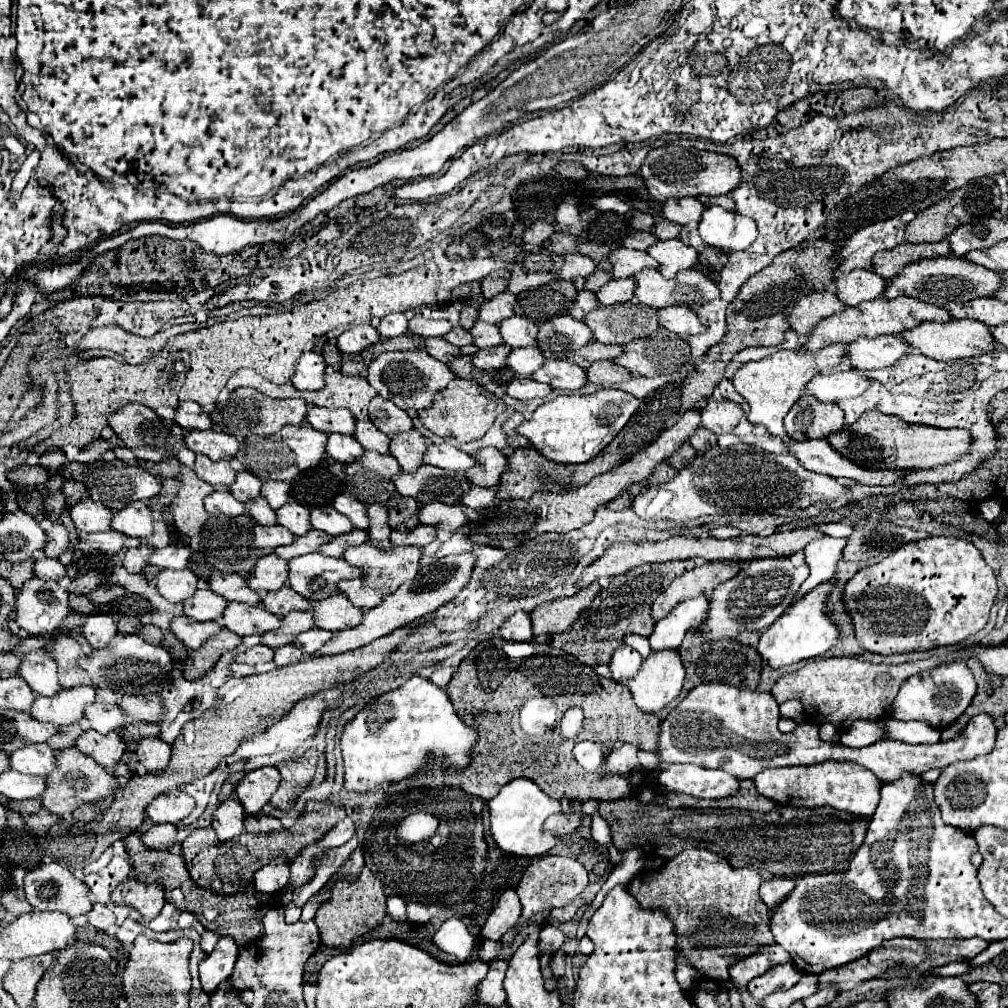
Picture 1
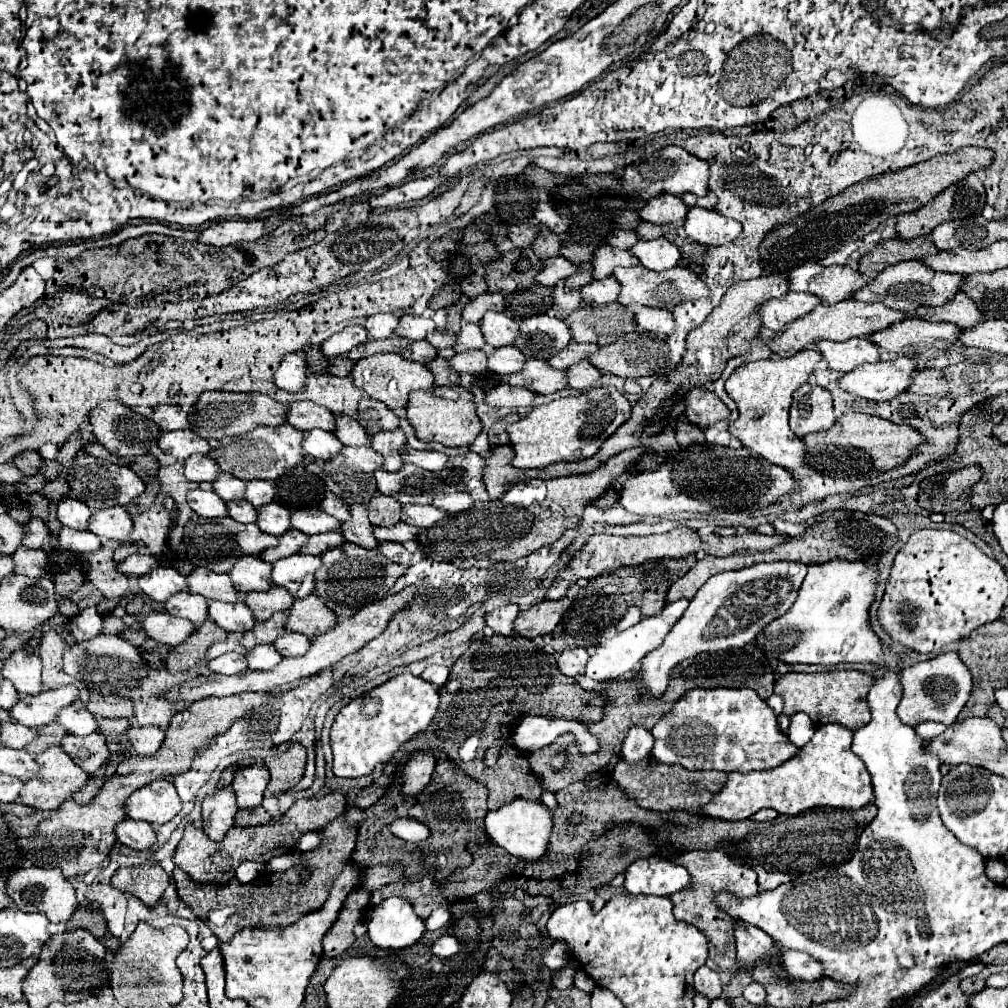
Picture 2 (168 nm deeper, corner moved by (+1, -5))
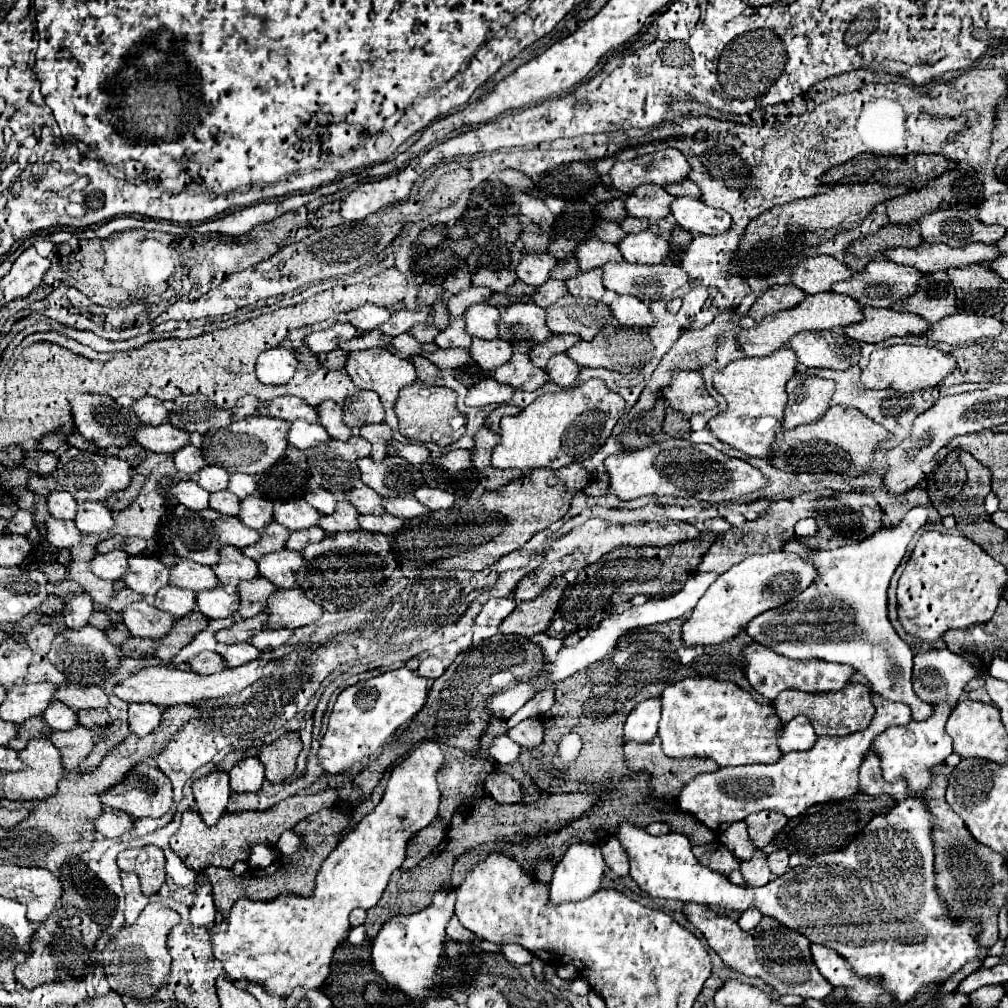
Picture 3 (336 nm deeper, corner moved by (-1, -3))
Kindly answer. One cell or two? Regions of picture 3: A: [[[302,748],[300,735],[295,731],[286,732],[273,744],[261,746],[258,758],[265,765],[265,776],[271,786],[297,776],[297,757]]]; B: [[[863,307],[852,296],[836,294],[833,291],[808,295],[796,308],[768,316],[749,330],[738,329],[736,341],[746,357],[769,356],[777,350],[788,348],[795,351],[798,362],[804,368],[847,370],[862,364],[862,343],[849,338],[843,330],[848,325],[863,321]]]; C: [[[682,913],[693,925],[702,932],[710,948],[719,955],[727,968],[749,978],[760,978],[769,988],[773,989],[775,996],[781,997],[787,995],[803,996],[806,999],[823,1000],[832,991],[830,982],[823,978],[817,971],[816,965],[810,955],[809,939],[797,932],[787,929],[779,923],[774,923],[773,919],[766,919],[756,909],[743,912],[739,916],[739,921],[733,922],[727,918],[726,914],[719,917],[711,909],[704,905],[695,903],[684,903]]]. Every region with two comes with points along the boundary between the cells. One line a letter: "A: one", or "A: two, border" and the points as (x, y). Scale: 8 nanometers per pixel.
A: one
B: two, border (842, 330), (839, 328), (803, 330), (786, 344), (787, 347)
C: two, border (764, 917), (750, 932), (742, 929), (738, 922)

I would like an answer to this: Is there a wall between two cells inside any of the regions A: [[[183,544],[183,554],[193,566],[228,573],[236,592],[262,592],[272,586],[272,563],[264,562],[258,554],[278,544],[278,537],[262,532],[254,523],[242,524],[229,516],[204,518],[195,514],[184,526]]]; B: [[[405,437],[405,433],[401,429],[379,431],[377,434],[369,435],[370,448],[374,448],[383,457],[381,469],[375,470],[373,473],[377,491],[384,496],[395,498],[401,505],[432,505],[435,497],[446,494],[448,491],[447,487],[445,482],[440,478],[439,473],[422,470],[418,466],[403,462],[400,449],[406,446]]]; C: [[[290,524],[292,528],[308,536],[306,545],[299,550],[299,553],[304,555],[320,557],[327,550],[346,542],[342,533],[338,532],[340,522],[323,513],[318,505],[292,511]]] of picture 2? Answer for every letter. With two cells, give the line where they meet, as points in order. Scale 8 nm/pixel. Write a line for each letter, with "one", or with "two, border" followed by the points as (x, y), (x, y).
A: two, border (257, 555), (245, 554), (240, 556), (228, 573)
B: two, border (403, 462), (397, 469), (392, 471), (381, 469)
C: two, border (337, 531), (326, 531), (308, 537)

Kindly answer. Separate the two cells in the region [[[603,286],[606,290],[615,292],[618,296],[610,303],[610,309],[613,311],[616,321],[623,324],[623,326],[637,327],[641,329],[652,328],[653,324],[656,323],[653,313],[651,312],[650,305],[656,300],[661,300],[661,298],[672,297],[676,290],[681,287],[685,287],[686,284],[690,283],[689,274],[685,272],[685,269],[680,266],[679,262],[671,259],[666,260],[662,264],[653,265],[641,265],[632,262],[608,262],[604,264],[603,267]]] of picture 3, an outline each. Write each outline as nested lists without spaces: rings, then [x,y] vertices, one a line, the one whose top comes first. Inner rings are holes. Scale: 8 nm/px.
[[[671,259],[662,264],[641,265],[632,262],[608,262],[603,267],[603,286],[617,295],[635,296],[641,302],[651,305],[661,298],[672,297],[676,290],[690,283],[689,274],[679,262]]]
[[[618,295],[610,303],[610,309],[613,311],[616,321],[623,326],[639,326],[641,329],[647,330],[656,323],[650,305],[641,302],[635,296]]]

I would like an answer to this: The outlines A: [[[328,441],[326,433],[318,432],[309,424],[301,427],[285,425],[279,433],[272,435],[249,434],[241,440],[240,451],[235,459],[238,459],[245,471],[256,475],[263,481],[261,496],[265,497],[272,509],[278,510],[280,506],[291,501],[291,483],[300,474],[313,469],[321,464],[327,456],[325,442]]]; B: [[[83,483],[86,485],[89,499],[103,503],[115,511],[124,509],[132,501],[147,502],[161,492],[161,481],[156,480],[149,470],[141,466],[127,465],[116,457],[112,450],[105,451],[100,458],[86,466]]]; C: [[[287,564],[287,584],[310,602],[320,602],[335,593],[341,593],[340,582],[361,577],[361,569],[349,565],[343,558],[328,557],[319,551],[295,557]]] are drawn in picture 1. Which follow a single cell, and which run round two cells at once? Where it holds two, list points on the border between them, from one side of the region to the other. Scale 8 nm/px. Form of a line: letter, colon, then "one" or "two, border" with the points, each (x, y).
A: two, border (263, 482), (265, 480), (280, 480), (290, 484)
B: one
C: one

